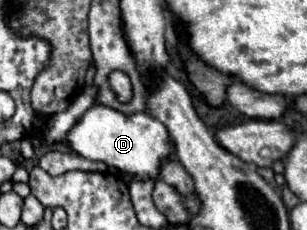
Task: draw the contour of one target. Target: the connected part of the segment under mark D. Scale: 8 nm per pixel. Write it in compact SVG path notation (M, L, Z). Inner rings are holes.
M98 104L86 110L82 120L68 132L68 142L80 156L88 160L102 160L112 168L130 174L134 180L158 180L162 166L174 156L174 144L160 120L146 112L124 116Z

